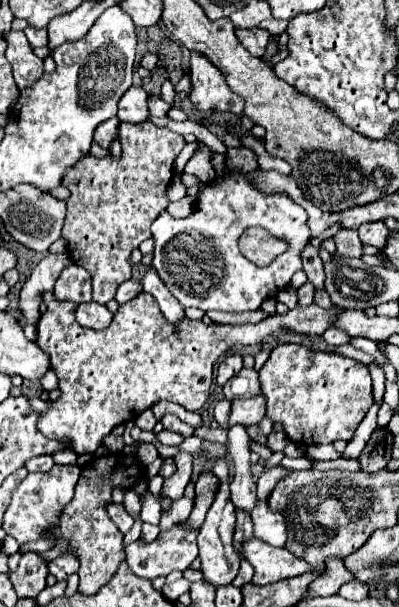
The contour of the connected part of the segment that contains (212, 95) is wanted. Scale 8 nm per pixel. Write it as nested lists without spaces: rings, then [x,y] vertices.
[[[192,53],[190,79],[190,101],[198,111],[226,109],[234,115],[242,113],[242,99],[238,99],[238,95],[230,91],[228,83],[224,81],[224,75],[198,53]]]

